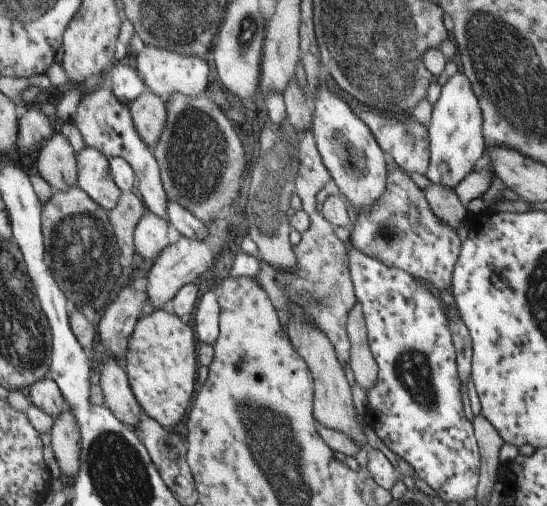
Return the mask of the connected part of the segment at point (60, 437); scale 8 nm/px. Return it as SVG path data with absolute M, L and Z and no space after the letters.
M66 407L52 420L53 425L48 435L53 458L59 468L60 476L71 481L79 471L79 429L73 419L73 413Z

